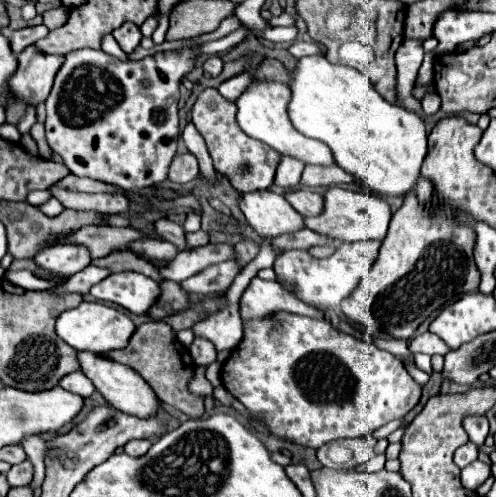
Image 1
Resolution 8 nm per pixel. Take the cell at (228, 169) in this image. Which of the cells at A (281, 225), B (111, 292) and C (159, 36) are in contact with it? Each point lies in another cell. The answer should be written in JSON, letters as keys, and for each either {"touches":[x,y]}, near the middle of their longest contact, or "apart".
{"A":{"touches":[254,191]},"B":"apart","C":"apart"}

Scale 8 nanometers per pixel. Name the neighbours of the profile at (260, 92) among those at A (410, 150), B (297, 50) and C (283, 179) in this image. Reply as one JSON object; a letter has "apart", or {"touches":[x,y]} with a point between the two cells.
{"A":{"touches":[303,133]},"B":"apart","C":{"touches":[295,159]}}

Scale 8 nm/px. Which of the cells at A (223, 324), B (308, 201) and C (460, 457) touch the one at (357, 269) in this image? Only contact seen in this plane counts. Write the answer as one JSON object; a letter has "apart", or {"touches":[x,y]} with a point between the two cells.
{"A":{"touches":[276,259]},"B":"apart","C":"apart"}

